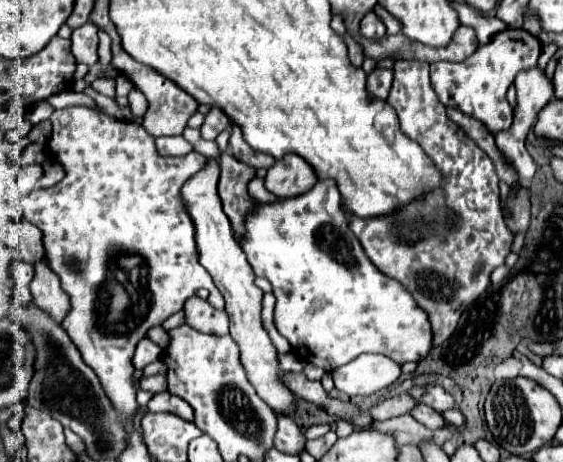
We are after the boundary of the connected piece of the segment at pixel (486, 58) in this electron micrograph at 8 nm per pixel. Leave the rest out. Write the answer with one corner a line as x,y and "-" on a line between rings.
504,29
488,43
480,45
466,61
436,61
430,63
430,81
438,99
446,107
460,109
486,125
488,131
498,133
512,125
512,107
506,101
506,91
520,71
532,69
538,61
542,43
524,29

